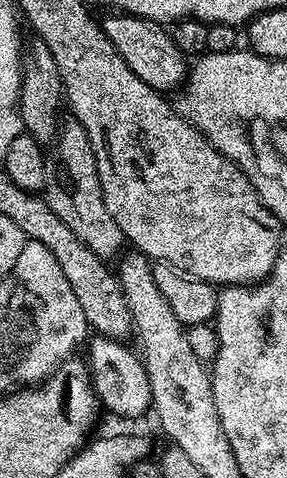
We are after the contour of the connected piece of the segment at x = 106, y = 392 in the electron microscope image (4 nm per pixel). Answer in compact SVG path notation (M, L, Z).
M95 335L86 342L86 368L91 374L91 385L100 406L119 417L139 417L152 408L149 375L140 354L130 349L123 341L114 341L112 337Z

